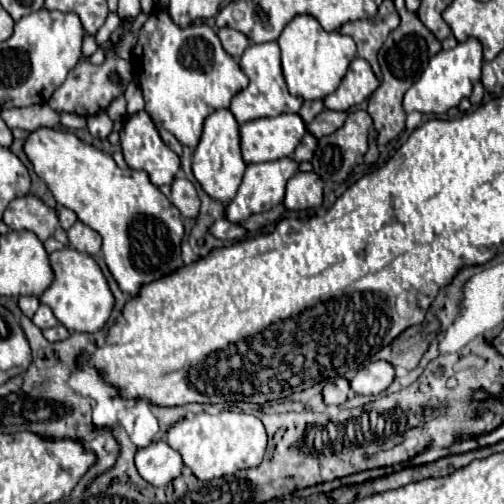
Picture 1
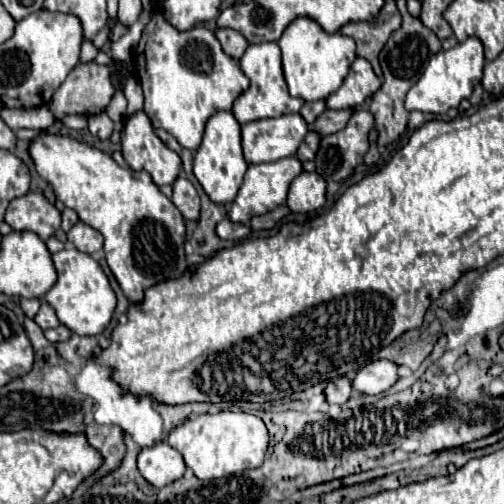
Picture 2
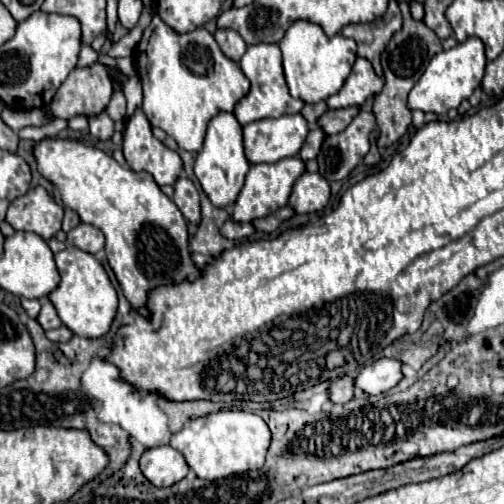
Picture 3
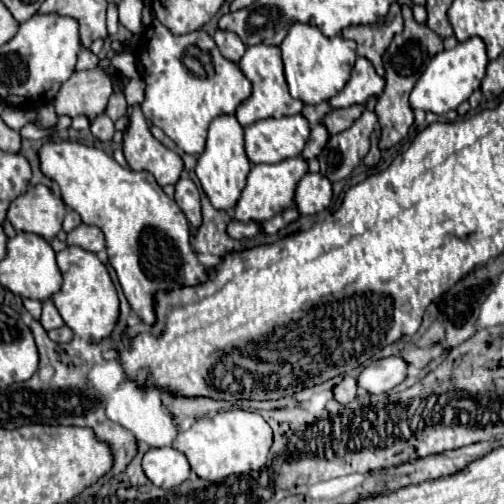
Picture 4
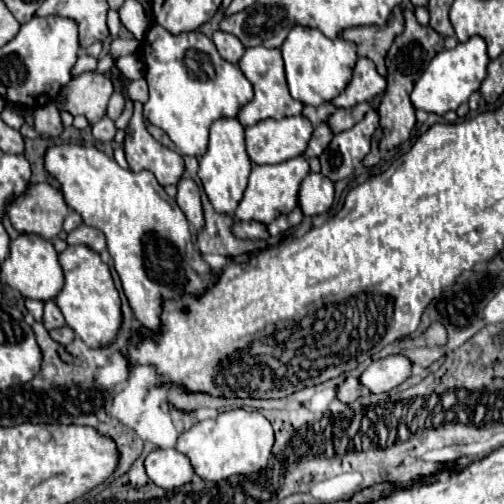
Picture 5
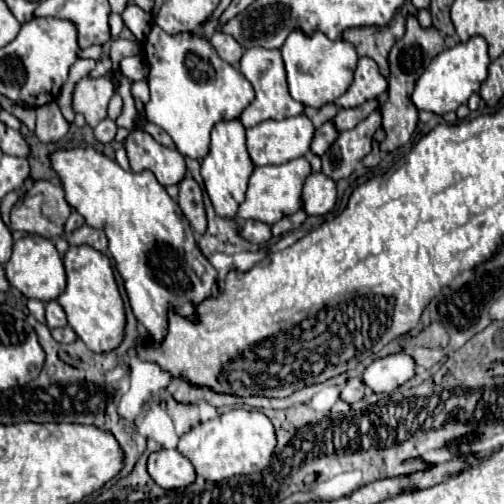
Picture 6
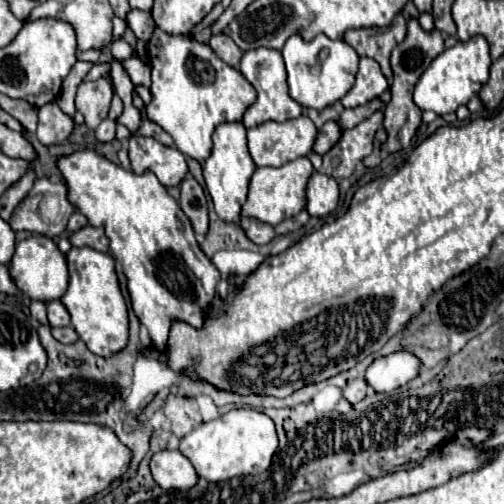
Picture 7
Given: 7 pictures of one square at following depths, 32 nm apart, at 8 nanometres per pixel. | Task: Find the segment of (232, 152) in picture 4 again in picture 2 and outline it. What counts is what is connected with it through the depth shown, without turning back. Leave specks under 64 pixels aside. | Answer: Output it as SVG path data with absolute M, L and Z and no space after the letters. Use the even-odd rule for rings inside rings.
M218 112L208 120L202 144L194 156L194 174L214 204L234 202L234 198L242 186L242 178L248 170L248 162L244 160L240 142L242 142L240 124L232 112Z

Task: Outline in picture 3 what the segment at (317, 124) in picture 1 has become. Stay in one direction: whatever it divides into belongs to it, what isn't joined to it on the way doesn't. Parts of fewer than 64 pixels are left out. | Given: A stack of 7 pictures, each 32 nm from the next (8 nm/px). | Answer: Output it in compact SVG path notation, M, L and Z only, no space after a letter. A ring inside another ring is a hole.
M358 106L344 108L344 110L328 110L328 112L318 120L318 126L320 126L326 134L342 132L342 130L352 122L352 118L354 118L358 112L360 112Z

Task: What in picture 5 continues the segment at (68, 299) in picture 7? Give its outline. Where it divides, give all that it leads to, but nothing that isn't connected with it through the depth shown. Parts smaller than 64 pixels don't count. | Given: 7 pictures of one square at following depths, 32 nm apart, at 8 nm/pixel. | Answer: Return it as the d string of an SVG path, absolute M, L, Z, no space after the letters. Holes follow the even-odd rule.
M68 246L60 254L60 264L64 270L64 288L54 298L60 306L66 324L80 336L90 348L108 348L116 342L116 334L122 326L122 302L114 286L108 264L88 246Z

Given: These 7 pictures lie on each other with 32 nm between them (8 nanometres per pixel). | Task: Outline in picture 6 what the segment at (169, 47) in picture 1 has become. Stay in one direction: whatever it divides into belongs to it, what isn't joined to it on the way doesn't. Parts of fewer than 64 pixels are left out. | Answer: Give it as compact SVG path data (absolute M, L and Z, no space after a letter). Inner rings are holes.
M154 26L150 36L144 42L146 60L150 66L150 102L146 104L146 118L154 124L158 124L164 132L168 132L180 150L180 154L202 160L208 154L210 144L210 132L216 122L220 120L238 120L242 110L254 100L254 88L252 84L228 62L220 60L216 50L206 38L200 38L196 34L166 34L162 28Z

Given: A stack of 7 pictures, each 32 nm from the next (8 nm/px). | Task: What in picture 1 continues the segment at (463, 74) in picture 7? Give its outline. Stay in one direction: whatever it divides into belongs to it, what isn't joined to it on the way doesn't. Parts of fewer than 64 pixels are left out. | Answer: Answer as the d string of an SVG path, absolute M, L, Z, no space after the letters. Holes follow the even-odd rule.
M468 38L466 42L460 42L452 50L440 50L432 60L428 62L424 74L404 96L404 110L406 112L422 112L422 114L444 114L450 108L458 106L462 98L468 98L472 94L474 84L480 80L482 74L482 44L476 38Z

